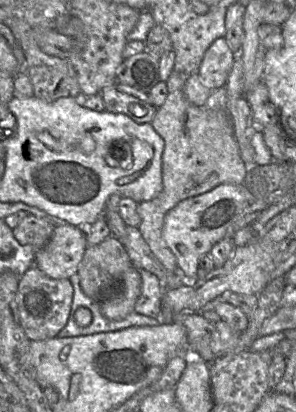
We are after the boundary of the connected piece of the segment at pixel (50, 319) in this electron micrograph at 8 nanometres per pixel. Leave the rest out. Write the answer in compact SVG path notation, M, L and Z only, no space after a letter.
M35 265L19 279L16 302L21 326L30 341L54 338L66 325L73 300L73 286L69 279L52 279Z

